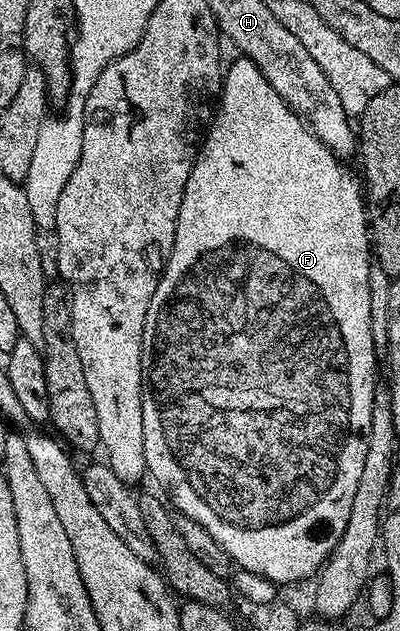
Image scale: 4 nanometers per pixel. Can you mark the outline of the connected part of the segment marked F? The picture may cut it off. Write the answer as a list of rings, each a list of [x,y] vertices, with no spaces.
[[[238,56],[233,66],[226,68],[223,73],[219,104],[211,118],[211,124],[204,134],[199,145],[197,161],[193,165],[191,175],[187,179],[187,187],[183,191],[183,203],[179,207],[179,219],[175,227],[175,243],[173,250],[165,263],[165,270],[161,272],[159,287],[155,287],[155,295],[151,295],[151,303],[147,307],[147,323],[143,327],[143,347],[141,348],[141,371],[143,374],[143,388],[141,390],[141,402],[143,403],[143,451],[145,452],[145,468],[153,477],[169,492],[168,500],[173,500],[172,508],[178,513],[195,519],[195,523],[203,523],[207,527],[211,539],[227,551],[230,562],[234,566],[255,571],[255,575],[261,575],[271,579],[278,587],[289,585],[292,581],[305,581],[314,576],[321,566],[329,560],[333,549],[343,539],[343,531],[347,531],[347,519],[349,518],[349,493],[359,488],[359,479],[363,476],[363,462],[367,459],[367,439],[371,431],[371,411],[373,410],[373,392],[379,387],[377,381],[377,364],[379,358],[372,347],[370,292],[368,290],[368,271],[371,266],[371,229],[367,224],[367,201],[363,196],[363,185],[357,177],[348,169],[342,158],[335,156],[321,140],[316,137],[300,121],[283,99],[275,95],[275,87],[263,79],[259,67],[250,57]]]

